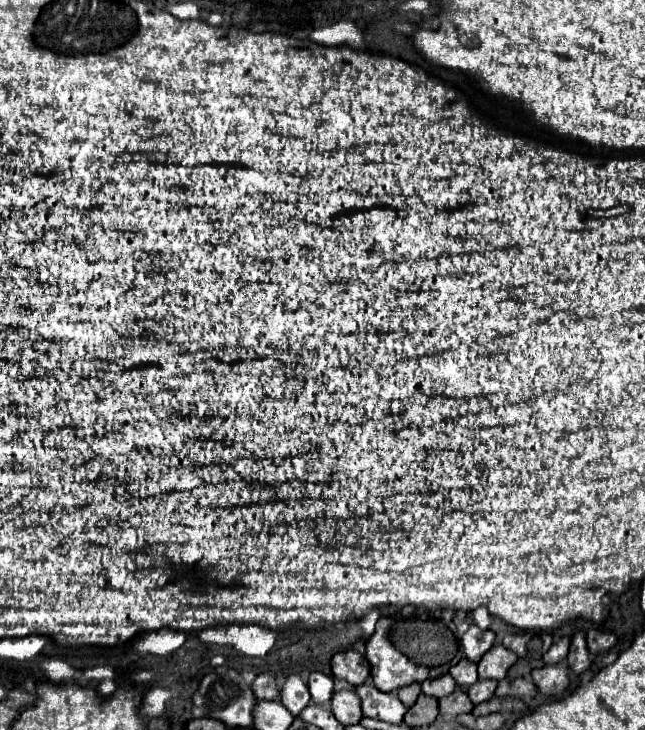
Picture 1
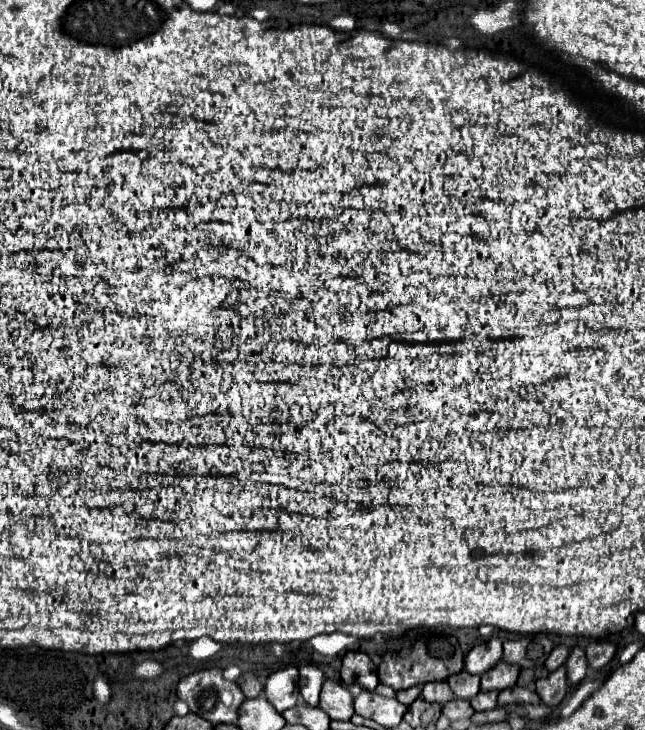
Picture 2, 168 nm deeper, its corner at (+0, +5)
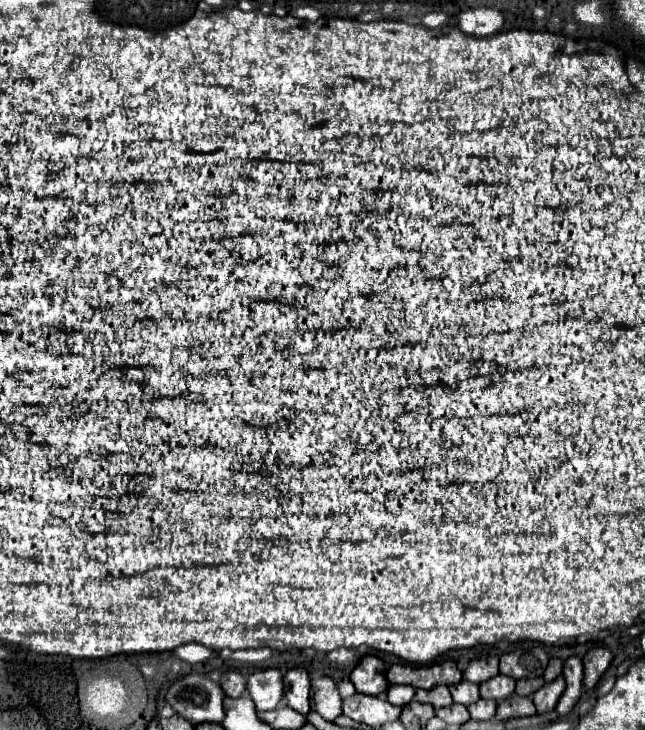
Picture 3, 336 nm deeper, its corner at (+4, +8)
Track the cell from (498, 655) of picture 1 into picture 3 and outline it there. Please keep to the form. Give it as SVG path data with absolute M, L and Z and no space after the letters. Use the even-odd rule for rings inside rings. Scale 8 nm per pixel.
M497 675L497 677L481 683L479 687L481 687L481 697L483 699L505 701L515 691L515 679L507 677L507 675Z

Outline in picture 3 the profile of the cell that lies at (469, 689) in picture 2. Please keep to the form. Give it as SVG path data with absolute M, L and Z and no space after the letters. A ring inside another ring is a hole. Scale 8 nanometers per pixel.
M465 679L461 683L449 687L449 691L453 695L453 701L461 703L461 705L471 705L471 703L475 703L475 701L481 699L479 687L473 685L473 683L469 683L469 681L465 681Z

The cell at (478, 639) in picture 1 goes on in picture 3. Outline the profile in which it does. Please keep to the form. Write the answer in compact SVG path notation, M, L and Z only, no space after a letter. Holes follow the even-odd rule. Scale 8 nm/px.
M483 657L483 659L475 659L469 663L469 667L465 669L465 679L471 683L483 683L495 675L499 675L499 659L497 657Z

